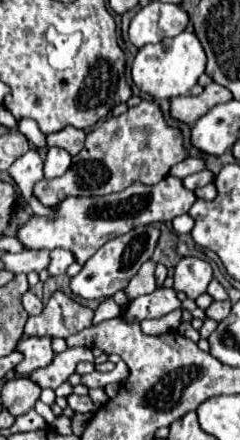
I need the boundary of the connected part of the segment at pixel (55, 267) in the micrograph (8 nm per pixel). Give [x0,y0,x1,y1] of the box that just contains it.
[47,249,75,275]

